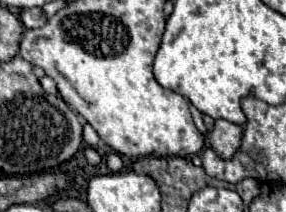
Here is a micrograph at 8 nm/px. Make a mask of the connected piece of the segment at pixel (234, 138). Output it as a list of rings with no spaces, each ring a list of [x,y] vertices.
[[[217,119],[213,131],[209,133],[209,143],[221,159],[231,159],[241,145],[241,137],[243,129],[239,125],[229,123],[225,119]]]

